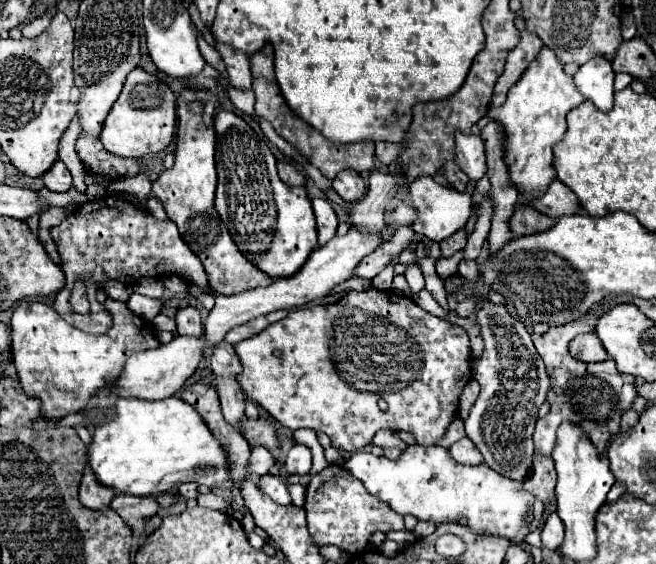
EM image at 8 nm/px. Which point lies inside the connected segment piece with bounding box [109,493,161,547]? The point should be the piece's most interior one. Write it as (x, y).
(136, 511)

